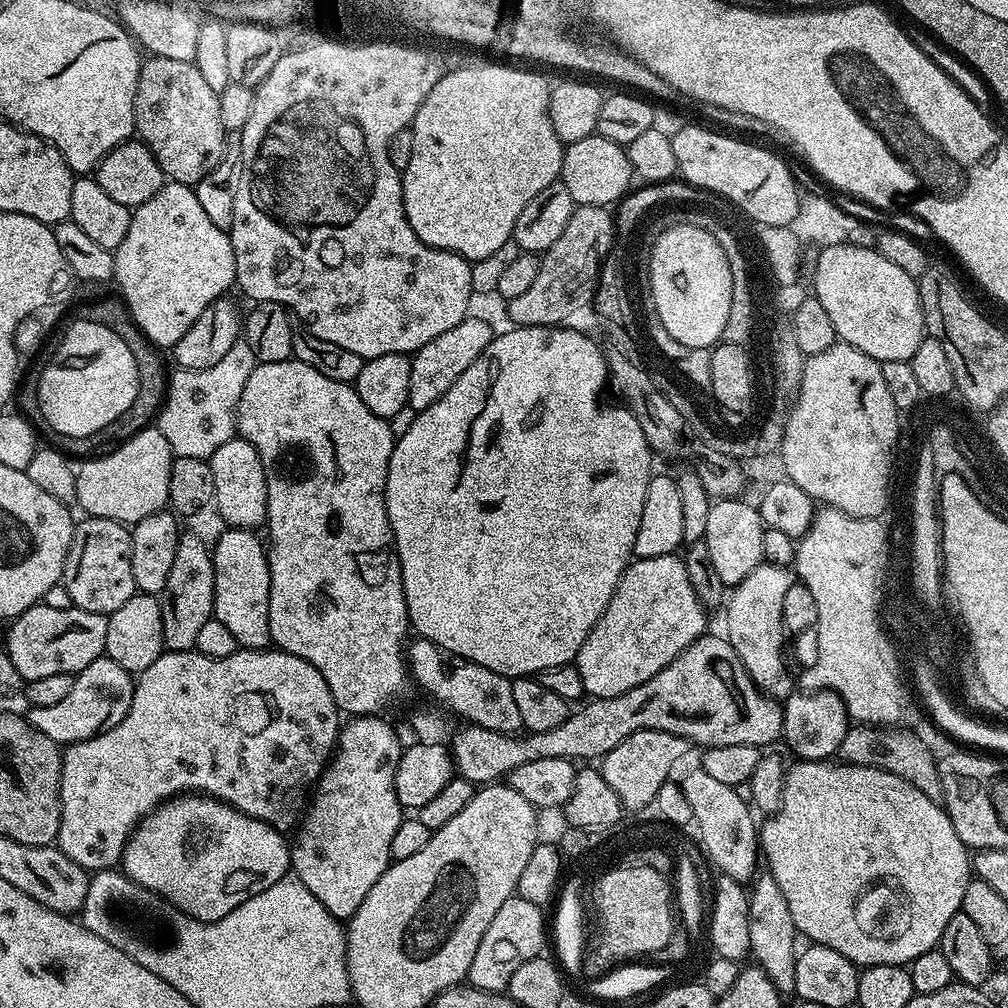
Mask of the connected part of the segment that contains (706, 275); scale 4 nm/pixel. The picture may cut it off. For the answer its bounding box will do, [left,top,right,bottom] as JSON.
[646,225,732,349]

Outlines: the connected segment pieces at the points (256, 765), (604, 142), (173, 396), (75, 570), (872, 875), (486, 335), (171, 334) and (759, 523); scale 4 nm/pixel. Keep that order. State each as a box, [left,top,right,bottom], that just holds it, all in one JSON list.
[[56,648,342,874],[558,134,638,206],[158,338,257,460],[62,516,137,614],[758,759,970,966],[408,314,494,413],[112,182,236,350],[704,498,764,586]]

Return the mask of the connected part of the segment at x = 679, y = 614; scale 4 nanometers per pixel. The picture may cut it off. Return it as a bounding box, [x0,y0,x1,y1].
[575,555,708,700]

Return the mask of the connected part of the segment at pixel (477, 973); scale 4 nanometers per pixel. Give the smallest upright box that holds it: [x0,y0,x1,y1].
[466,894,546,992]

